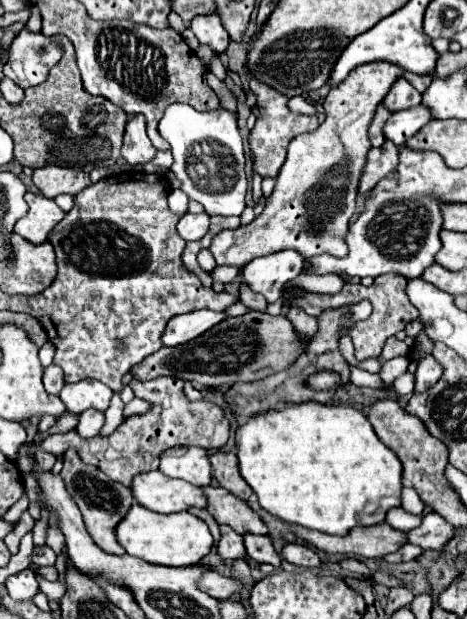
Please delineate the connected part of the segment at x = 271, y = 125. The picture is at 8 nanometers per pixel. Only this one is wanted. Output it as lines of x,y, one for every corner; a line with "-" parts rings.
244,68
244,74
248,78
250,90
256,94
256,106
260,110
260,116
256,118
256,124
250,132
250,154
254,160
254,172
260,174
262,178
276,178
284,160
286,160
286,146
292,138
296,138
298,134
306,134
318,128
318,118
316,116
304,116
304,114
296,114
288,108
288,98
284,94
276,94
276,90
270,90
268,86
264,86
262,82
258,82
254,76
250,76
250,72

